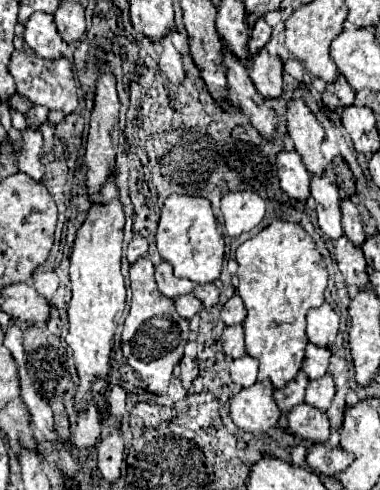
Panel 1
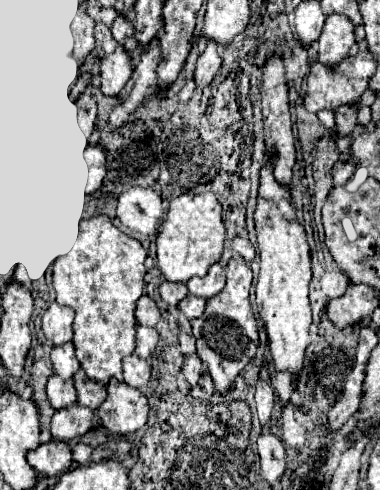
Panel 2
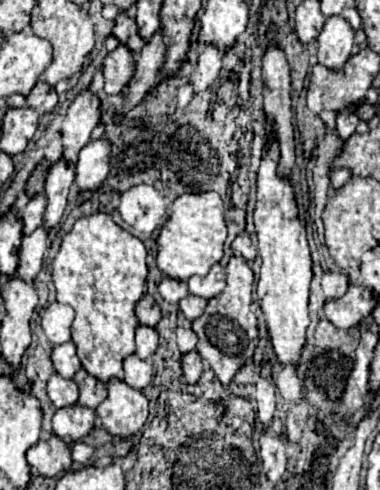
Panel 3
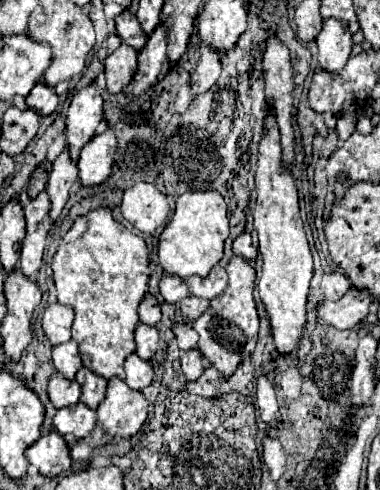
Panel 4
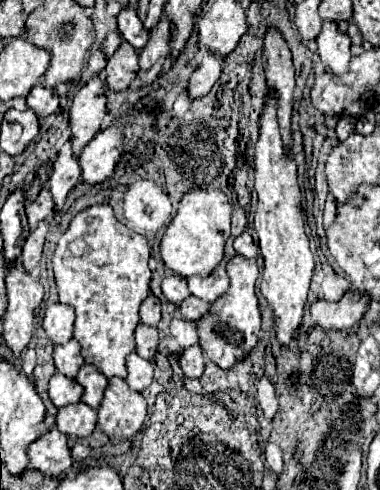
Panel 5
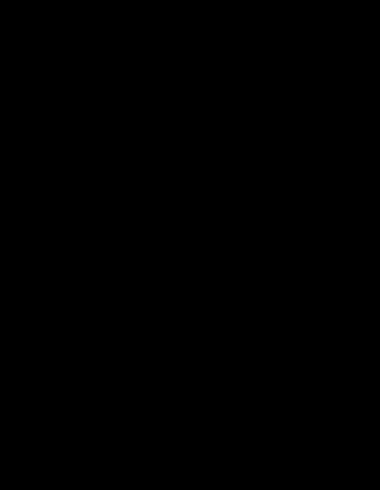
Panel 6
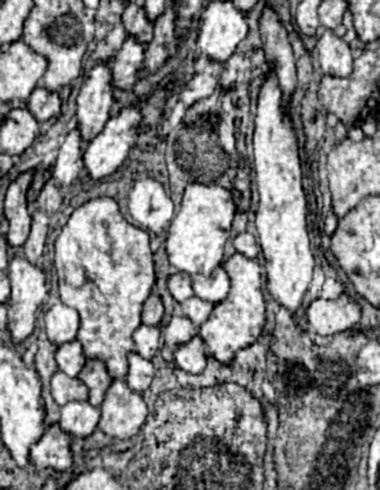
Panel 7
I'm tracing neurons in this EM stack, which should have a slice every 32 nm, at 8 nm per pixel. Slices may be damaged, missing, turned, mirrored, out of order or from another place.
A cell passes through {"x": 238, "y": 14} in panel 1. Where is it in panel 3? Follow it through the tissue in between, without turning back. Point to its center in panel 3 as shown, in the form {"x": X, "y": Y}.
{"x": 150, "y": 3}

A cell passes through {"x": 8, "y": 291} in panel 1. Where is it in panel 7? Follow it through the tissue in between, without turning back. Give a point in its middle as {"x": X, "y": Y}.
{"x": 324, "y": 317}

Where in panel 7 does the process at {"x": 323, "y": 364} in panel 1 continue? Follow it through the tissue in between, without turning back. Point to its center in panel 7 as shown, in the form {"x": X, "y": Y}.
{"x": 71, "y": 359}

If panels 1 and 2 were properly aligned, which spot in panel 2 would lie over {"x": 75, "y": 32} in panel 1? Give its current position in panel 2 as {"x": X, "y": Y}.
{"x": 304, "y": 32}

